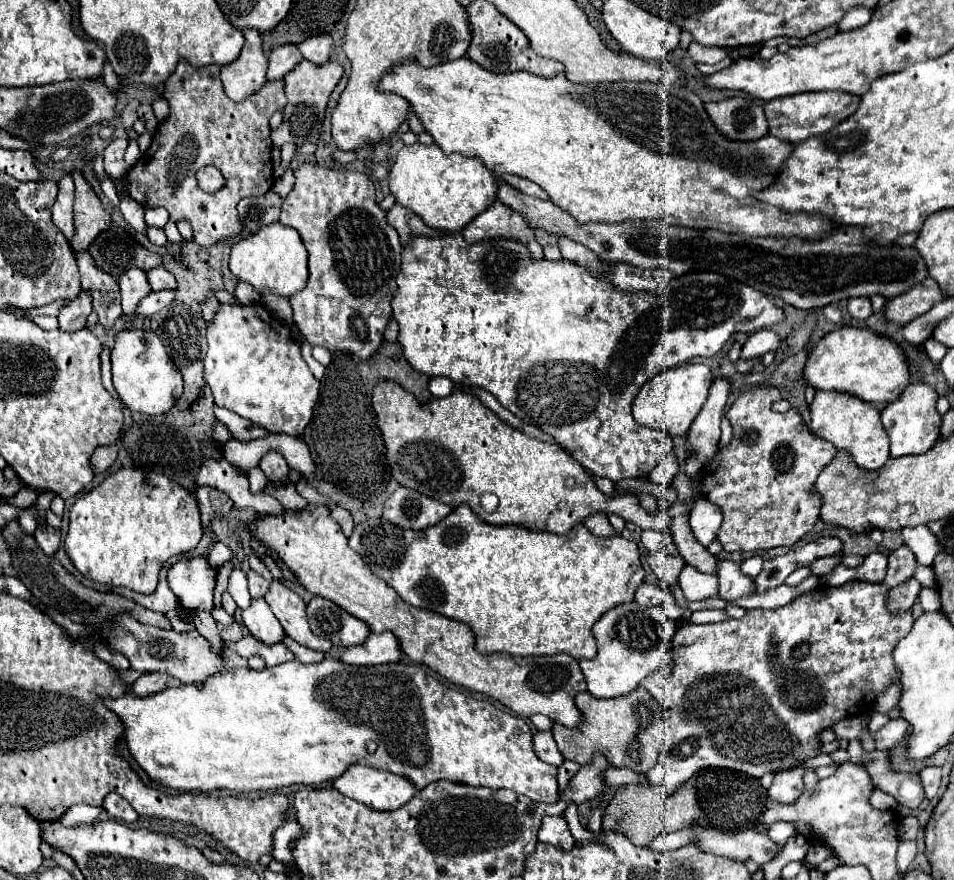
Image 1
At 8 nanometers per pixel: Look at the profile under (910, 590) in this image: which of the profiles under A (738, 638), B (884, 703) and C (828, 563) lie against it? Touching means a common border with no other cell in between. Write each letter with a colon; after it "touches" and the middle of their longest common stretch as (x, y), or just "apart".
A: touches (892, 609)
B: apart
C: apart

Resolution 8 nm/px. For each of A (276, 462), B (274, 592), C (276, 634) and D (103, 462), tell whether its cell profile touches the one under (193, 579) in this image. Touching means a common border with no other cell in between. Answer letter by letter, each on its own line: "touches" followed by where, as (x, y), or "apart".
A: apart
B: apart
C: apart
D: apart

